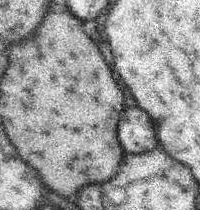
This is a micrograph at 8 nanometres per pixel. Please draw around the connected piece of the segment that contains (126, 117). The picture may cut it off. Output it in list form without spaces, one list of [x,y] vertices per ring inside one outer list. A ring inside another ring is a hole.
[[[128,107],[118,123],[118,139],[126,153],[144,153],[158,147],[152,119],[140,107]]]

